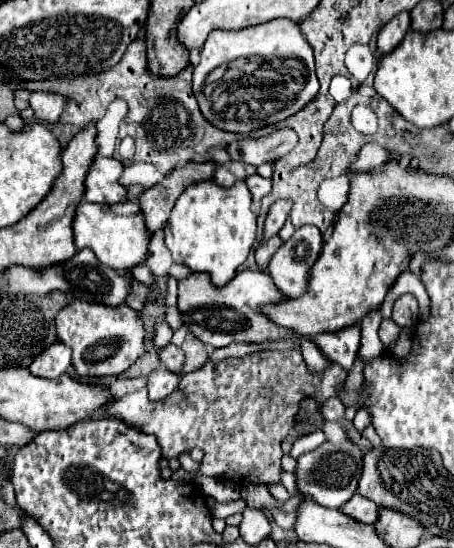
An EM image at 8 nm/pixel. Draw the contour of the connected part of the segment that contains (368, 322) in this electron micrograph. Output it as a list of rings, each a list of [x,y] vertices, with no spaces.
[[[373,311],[361,321],[361,347],[359,347],[359,359],[363,367],[371,363],[371,359],[379,357],[383,353],[383,343],[379,341],[377,329],[381,325],[381,315],[379,311]]]

